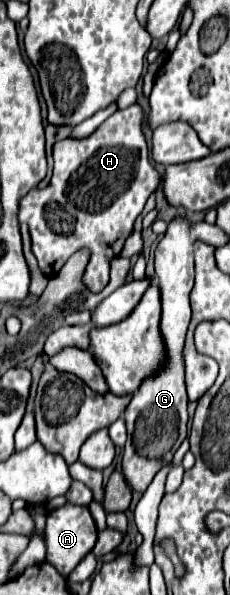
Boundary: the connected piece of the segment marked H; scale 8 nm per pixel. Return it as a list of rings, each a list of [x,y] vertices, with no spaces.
[[[133,104],[125,110],[117,110],[109,116],[93,134],[87,138],[65,138],[55,142],[53,146],[53,178],[47,188],[31,190],[27,196],[21,198],[19,206],[19,220],[29,224],[33,254],[39,262],[39,268],[47,276],[55,276],[59,268],[67,262],[67,258],[77,252],[79,248],[91,250],[89,268],[85,270],[85,284],[93,292],[101,292],[109,282],[109,260],[119,256],[123,242],[133,232],[135,218],[143,212],[143,206],[149,194],[161,184],[163,174],[155,168],[151,160],[151,152],[143,134],[145,112],[139,104]]]

